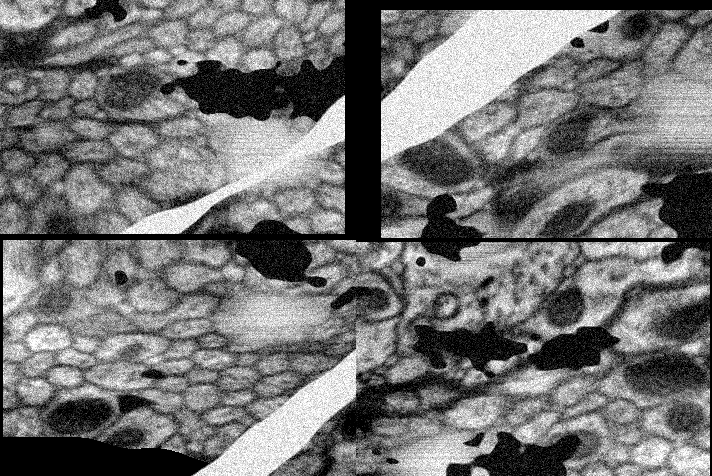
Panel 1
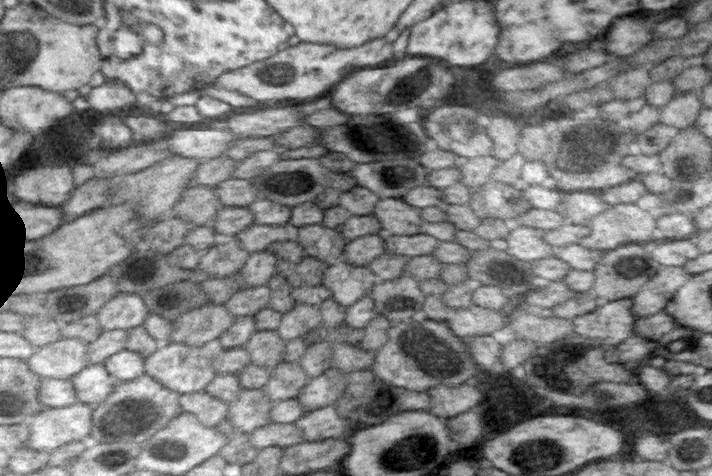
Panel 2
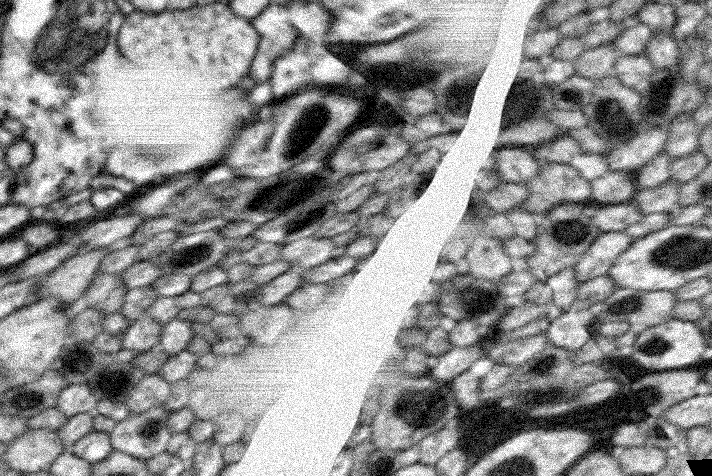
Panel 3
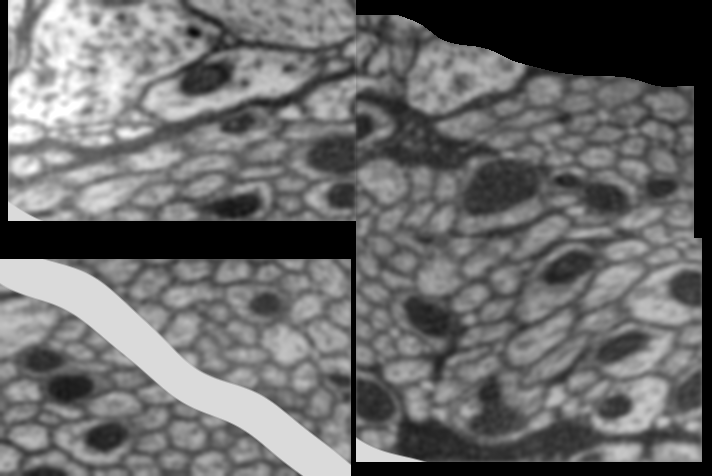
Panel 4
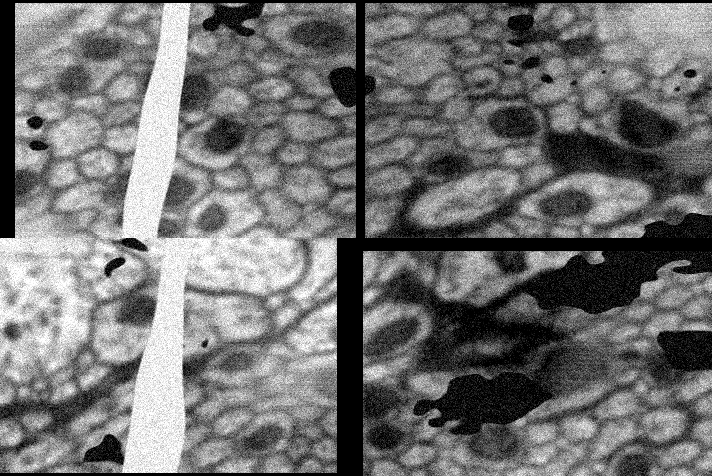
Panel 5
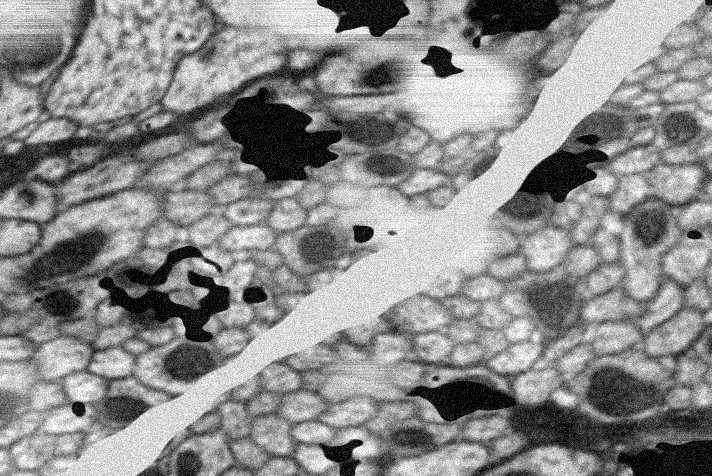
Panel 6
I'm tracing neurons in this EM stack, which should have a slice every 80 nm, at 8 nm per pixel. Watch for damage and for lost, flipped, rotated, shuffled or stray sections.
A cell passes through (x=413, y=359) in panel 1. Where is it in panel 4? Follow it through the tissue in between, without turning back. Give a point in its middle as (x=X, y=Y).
(x=23, y=134)

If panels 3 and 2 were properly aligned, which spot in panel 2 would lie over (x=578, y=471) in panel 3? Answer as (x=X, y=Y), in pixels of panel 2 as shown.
(x=597, y=469)

